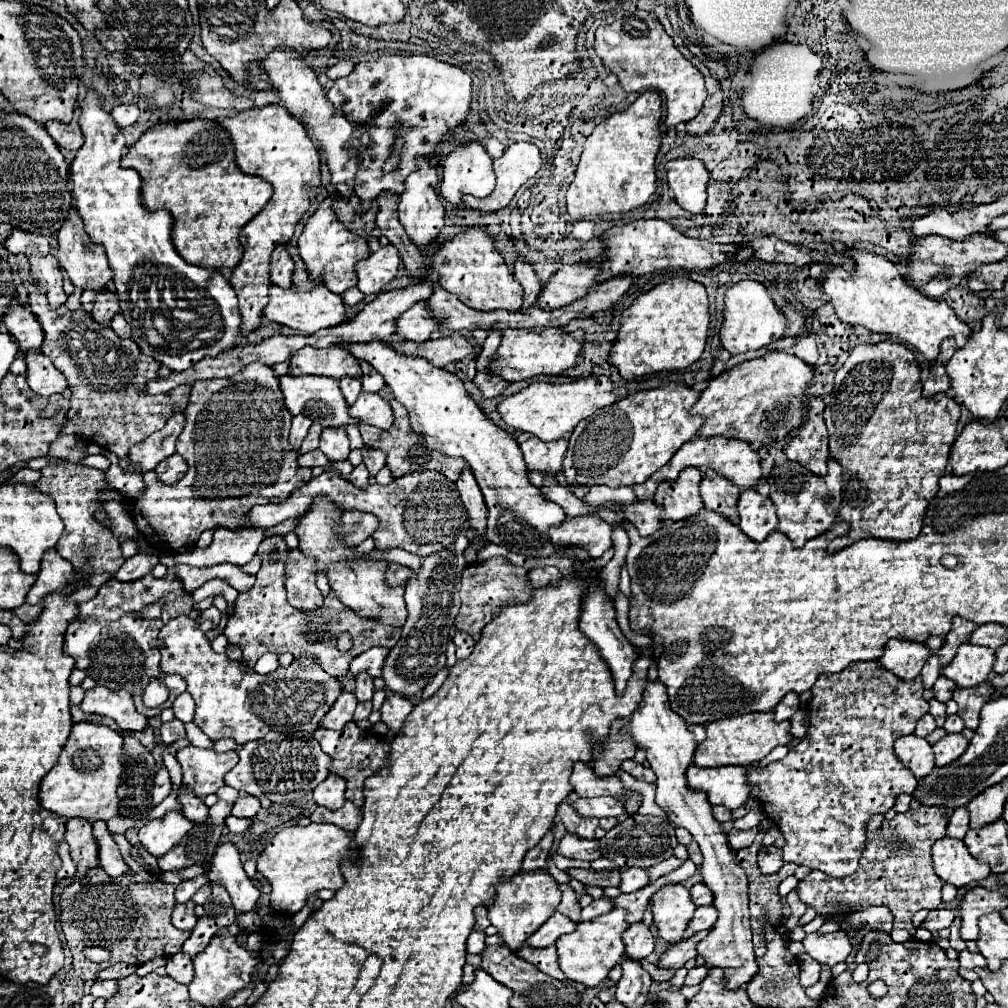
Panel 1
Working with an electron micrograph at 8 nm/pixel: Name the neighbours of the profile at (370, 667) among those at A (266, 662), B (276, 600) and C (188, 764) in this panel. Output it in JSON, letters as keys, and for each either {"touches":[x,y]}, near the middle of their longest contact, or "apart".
{"A":"apart","B":{"touches":[363,652]},"C":"apart"}

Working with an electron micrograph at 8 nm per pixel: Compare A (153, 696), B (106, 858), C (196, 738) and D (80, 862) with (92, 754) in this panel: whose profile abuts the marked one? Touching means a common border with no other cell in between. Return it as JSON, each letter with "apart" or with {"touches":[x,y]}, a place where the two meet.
{"A":"apart","B":{"touches":[99,820]},"C":"apart","D":{"touches":[81,816]}}

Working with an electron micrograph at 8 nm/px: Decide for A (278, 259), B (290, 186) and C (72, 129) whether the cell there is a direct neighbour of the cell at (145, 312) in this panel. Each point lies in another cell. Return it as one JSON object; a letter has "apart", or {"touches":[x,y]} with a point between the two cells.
{"A":"apart","B":{"touches":[238,308]},"C":{"touches":[80,128]}}

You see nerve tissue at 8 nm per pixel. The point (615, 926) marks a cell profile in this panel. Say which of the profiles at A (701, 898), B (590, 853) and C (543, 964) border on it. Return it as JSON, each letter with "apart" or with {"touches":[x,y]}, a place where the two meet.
{"A":"apart","B":"apart","C":{"touches":[558,962]}}

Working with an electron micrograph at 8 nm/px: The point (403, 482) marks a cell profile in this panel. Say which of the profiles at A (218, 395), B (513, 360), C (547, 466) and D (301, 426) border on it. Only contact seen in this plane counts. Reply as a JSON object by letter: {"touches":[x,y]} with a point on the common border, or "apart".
{"A":{"touches":[274,501]},"B":"apart","C":"apart","D":"apart"}

